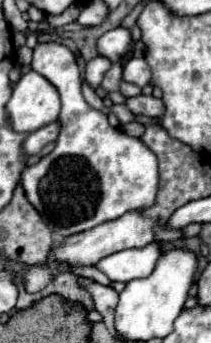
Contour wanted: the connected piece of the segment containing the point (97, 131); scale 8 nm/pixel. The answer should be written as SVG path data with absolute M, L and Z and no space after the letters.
M39 43L33 49L31 69L49 79L61 95L61 133L55 149L21 173L25 197L39 211L47 227L69 237L117 219L127 211L153 205L159 183L157 157L141 139L113 129L105 113L87 105L81 93L83 81L79 67L69 47L61 43Z

